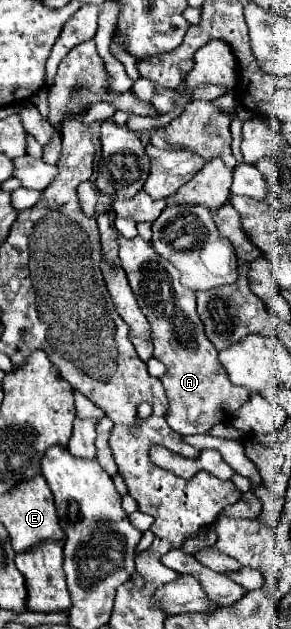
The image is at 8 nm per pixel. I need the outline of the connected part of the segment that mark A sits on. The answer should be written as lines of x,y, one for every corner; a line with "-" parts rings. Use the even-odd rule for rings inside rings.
119,237
119,245
119,259
127,273
129,285
143,315
151,323
155,345
153,357
167,365
167,373
161,377
169,399
167,423
183,437
207,433
213,425
227,421
251,393
245,387
233,387
233,383
227,379
227,371
223,371
223,365
217,359
217,349
207,339
203,323
195,311
195,291
181,285
179,271
159,253
155,253
151,243
139,237

